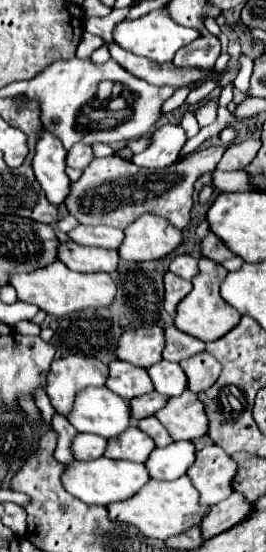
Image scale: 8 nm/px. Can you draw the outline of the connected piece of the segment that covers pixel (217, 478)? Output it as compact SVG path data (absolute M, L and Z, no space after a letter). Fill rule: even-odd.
M204 446L196 452L194 464L188 468L194 488L200 492L200 504L214 506L232 494L232 478L236 472L234 460L218 446Z

